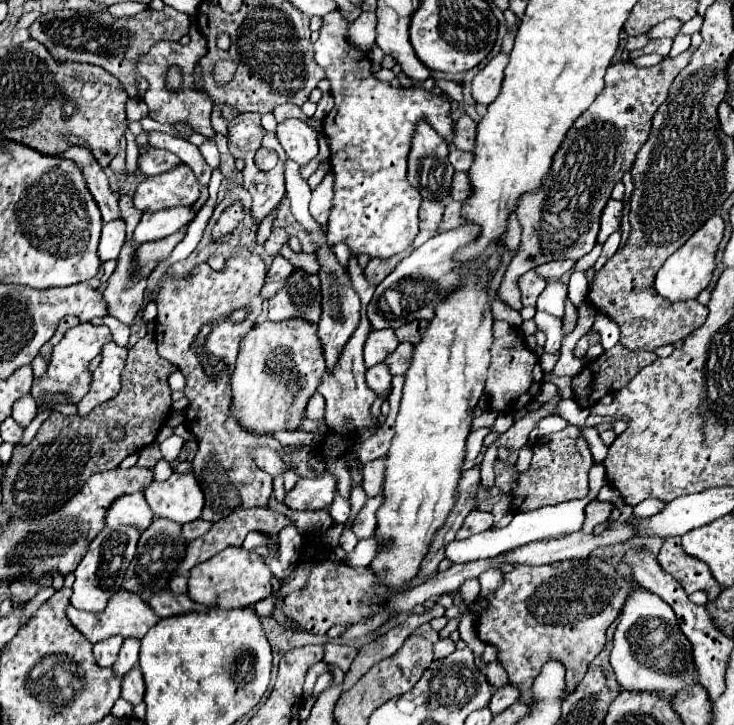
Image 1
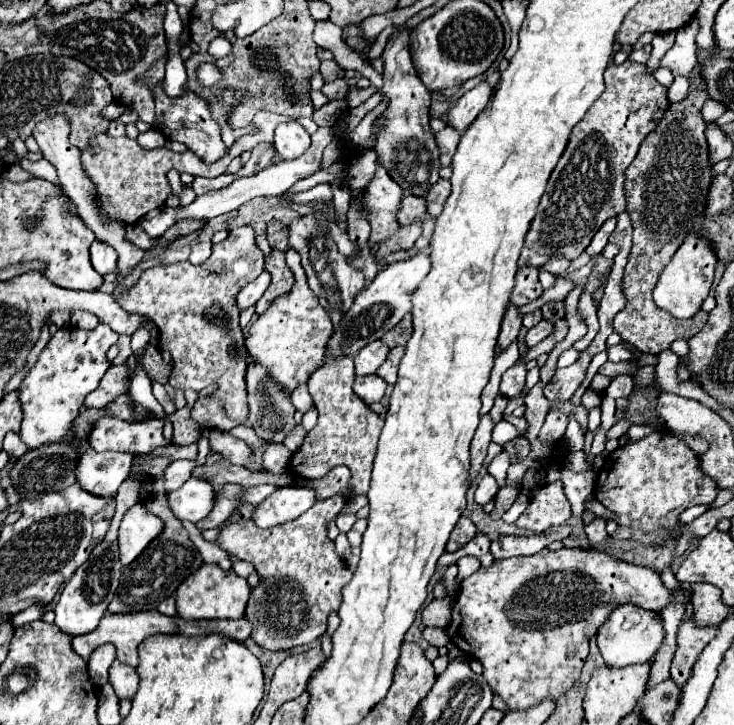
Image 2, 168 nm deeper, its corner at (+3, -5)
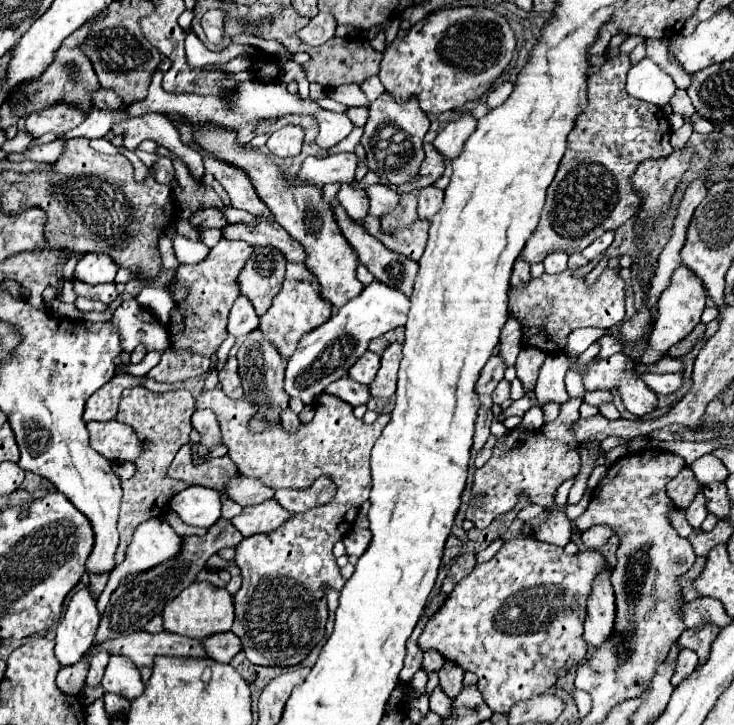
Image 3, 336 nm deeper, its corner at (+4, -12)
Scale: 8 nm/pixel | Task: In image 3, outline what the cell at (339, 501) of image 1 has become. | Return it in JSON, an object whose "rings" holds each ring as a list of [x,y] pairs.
{"rings":[[[226,499],[222,502],[221,516],[231,520],[234,516],[240,514],[243,508],[233,500]]]}

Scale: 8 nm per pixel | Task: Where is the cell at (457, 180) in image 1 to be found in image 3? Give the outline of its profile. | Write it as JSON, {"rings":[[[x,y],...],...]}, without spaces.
{"rings":[[[427,186],[419,190],[419,218],[421,220],[431,220],[433,214],[441,208],[443,204],[443,190],[439,190],[437,186]]]}

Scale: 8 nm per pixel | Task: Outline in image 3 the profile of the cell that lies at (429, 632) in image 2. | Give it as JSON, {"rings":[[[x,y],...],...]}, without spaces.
{"rings":[[[425,650],[425,654],[423,654],[423,668],[427,670],[427,672],[433,672],[433,670],[441,670],[441,666],[443,666],[443,656],[437,652],[437,650]]]}

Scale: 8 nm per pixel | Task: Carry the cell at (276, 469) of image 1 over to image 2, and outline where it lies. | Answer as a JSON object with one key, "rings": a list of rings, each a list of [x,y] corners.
{"rings":[[[212,429],[208,441],[210,441],[210,451],[212,453],[220,453],[222,457],[226,457],[234,465],[244,467],[250,459],[250,447],[242,439],[232,437],[228,431]]]}

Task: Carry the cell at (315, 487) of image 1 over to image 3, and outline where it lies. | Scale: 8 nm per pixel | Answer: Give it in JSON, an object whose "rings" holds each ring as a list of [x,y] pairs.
{"rings":[[[269,498],[257,506],[243,508],[243,512],[235,516],[231,522],[243,536],[251,536],[251,534],[261,534],[261,532],[265,534],[273,532],[281,524],[285,524],[291,516],[293,514],[281,508],[281,504],[275,498]]]}

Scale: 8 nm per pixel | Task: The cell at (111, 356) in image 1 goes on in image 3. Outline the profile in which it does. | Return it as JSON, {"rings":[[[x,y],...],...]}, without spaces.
{"rings":[[[117,374],[113,376],[101,390],[97,390],[85,406],[85,422],[89,420],[113,420],[117,414],[117,406],[121,400],[123,390],[127,388],[135,388],[135,386],[143,386],[145,378],[143,376],[133,376],[133,374]]]}

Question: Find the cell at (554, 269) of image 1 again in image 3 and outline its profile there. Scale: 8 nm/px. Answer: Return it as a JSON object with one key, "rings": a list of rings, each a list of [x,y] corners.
{"rings":[[[553,252],[553,254],[549,254],[545,260],[543,260],[543,264],[545,264],[545,272],[547,274],[561,274],[561,272],[565,272],[565,268],[567,268],[567,254],[565,252]]]}

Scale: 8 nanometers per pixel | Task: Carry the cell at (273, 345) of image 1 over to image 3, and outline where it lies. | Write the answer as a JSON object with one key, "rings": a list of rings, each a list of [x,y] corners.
{"rings":[[[287,264],[285,280],[281,292],[273,298],[271,308],[261,316],[259,330],[267,336],[271,344],[277,346],[277,352],[281,352],[283,360],[289,360],[289,356],[297,348],[297,340],[305,336],[305,332],[311,332],[317,328],[317,324],[325,324],[329,316],[333,314],[333,306],[325,302],[319,294],[319,282],[317,278],[305,268],[305,264]]]}

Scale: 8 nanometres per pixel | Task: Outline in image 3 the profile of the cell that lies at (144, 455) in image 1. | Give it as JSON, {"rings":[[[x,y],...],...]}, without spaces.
{"rings":[[[90,573],[89,574],[90,578],[90,586],[91,586],[91,592],[93,592],[93,596],[95,598],[99,598],[101,592],[104,590],[106,583],[108,581],[108,574],[103,573],[103,574],[94,574]]]}

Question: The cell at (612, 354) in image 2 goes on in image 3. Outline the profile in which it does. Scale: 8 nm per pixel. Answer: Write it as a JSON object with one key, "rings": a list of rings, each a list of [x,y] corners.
{"rings":[[[681,264],[681,268],[677,268],[677,272],[673,272],[669,288],[665,288],[665,292],[661,292],[661,294],[663,296],[657,304],[657,320],[655,320],[655,326],[651,332],[649,350],[643,354],[639,363],[651,364],[651,362],[663,358],[665,352],[669,350],[669,346],[683,340],[701,322],[701,314],[705,310],[705,300],[707,300],[705,284],[701,282],[701,278],[695,272],[689,272],[689,268],[685,268],[683,264]]]}

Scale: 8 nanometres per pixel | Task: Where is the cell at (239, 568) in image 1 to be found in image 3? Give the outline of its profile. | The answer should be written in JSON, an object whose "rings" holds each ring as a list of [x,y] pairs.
{"rings":[[[193,582],[179,596],[175,596],[163,610],[163,626],[169,632],[203,640],[205,636],[231,630],[235,618],[233,596],[225,588],[217,588],[209,582]]]}

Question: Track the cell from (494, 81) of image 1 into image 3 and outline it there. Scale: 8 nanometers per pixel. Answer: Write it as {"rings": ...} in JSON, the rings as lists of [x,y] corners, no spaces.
{"rings":[[[463,112],[457,120],[451,120],[451,122],[437,134],[437,138],[435,138],[435,142],[433,142],[435,148],[437,148],[447,160],[455,158],[455,156],[461,152],[465,140],[467,140],[467,138],[471,136],[471,132],[475,130],[475,124],[477,124],[477,120],[475,120],[471,114]]]}

